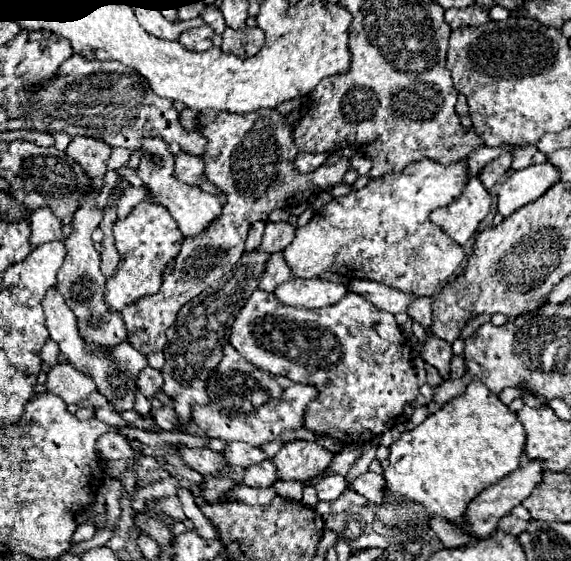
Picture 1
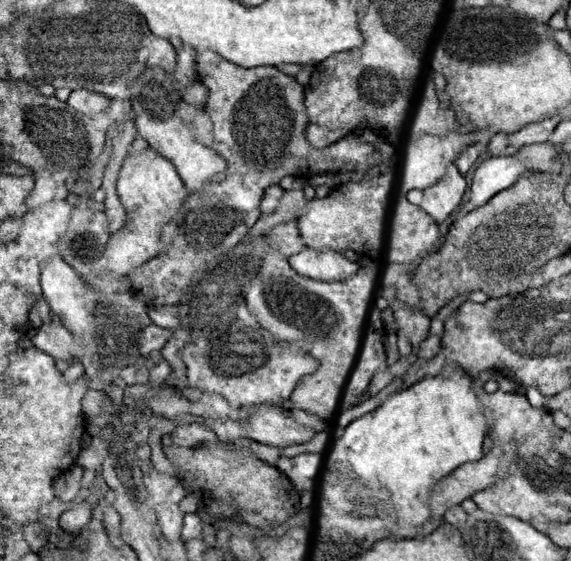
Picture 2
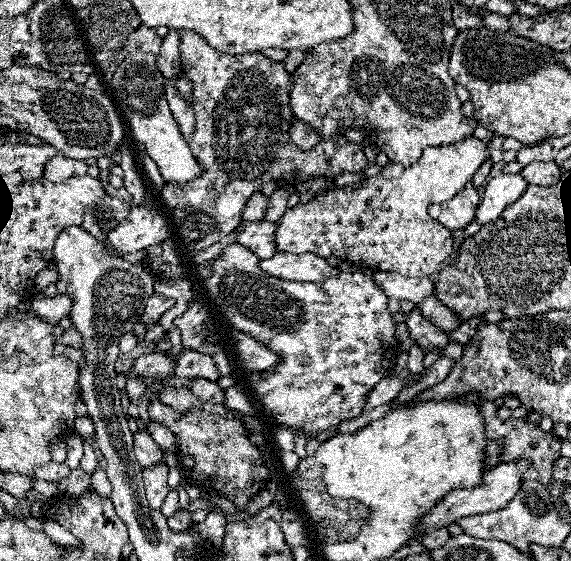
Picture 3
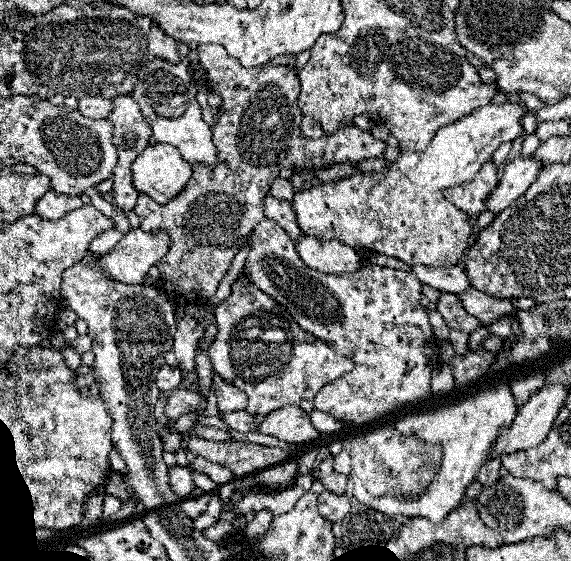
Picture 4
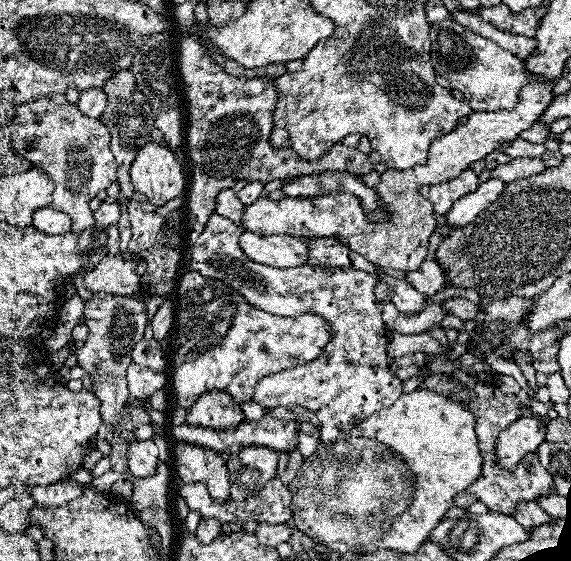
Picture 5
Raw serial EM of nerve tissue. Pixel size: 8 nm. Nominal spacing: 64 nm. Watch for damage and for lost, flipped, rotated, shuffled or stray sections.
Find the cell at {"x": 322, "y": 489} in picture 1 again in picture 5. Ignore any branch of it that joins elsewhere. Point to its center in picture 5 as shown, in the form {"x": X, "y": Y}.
{"x": 251, "y": 471}

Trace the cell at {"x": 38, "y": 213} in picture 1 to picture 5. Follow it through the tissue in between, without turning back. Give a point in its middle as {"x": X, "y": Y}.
{"x": 49, "y": 220}

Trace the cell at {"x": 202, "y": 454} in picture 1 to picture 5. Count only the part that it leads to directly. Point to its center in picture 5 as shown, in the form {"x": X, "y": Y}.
{"x": 141, "y": 383}

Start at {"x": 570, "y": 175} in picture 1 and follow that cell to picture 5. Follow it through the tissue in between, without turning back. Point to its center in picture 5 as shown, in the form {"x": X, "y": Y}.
{"x": 520, "y": 168}

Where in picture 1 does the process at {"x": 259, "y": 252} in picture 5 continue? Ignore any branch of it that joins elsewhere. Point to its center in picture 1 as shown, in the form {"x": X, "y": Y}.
{"x": 307, "y": 293}

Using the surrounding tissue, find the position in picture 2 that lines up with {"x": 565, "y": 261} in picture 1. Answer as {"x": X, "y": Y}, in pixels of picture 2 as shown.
{"x": 546, "y": 247}

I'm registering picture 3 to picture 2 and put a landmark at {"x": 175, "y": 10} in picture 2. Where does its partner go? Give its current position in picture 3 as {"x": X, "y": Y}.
{"x": 165, "y": 1}

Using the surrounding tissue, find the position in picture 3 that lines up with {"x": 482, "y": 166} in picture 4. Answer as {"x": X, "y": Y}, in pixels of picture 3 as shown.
{"x": 464, "y": 185}

